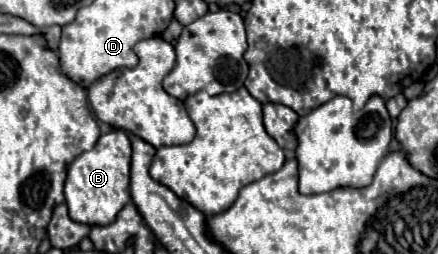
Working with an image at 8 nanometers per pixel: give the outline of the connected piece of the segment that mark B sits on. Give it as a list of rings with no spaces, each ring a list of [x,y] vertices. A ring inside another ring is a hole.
[[[112,130],[102,134],[92,150],[82,152],[68,166],[64,194],[72,220],[88,226],[104,226],[116,220],[120,208],[130,202],[130,158],[132,142],[128,134],[122,130]]]

